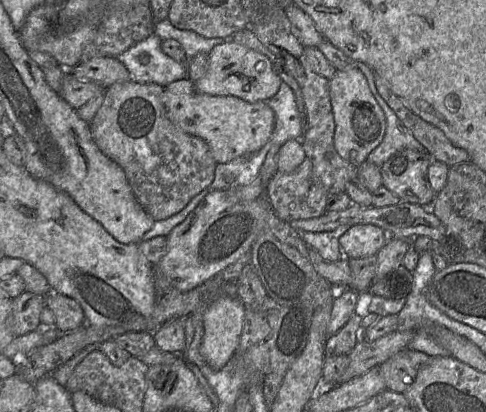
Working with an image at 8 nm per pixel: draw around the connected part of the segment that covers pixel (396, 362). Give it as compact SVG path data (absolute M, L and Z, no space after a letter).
M409 346L400 350L385 362L380 369L386 384L386 390L404 393L414 383L418 371L431 357Z

